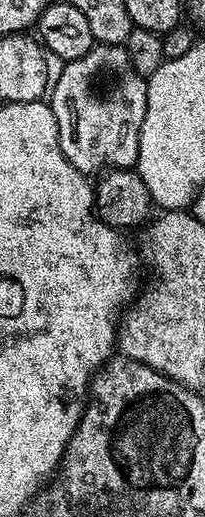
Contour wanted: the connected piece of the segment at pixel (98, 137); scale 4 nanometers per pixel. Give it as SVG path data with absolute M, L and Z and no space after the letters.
M97 43L83 57L68 60L59 77L52 80L52 95L59 145L75 169L93 177L106 169L129 169L136 164L139 133L147 113L147 79L131 65L125 46Z

